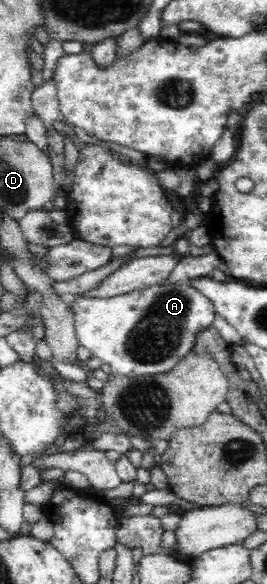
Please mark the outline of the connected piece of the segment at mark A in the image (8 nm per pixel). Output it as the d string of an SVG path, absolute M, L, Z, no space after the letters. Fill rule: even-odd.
M186 281L168 284L154 284L115 298L87 297L84 293L71 295L67 300L72 312L78 345L85 347L92 356L108 363L111 372L127 377L167 373L192 349L195 336L211 327L216 309L205 295Z

